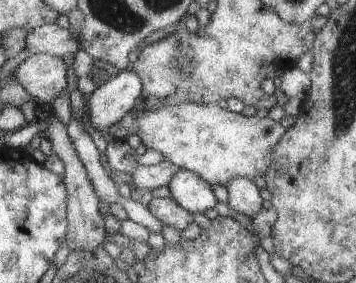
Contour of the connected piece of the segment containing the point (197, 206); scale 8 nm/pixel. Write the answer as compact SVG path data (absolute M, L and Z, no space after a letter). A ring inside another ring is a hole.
M178 169L166 186L169 197L189 212L204 213L217 202L209 183L186 169Z

